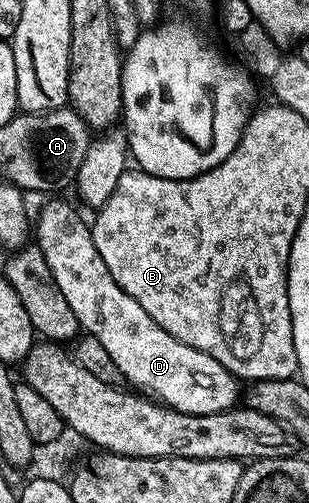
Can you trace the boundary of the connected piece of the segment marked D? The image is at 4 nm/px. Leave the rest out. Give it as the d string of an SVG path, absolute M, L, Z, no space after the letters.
M47 201L36 217L36 245L43 250L44 258L52 276L55 277L56 287L63 293L63 298L67 301L79 327L96 340L100 340L100 344L104 344L108 356L114 361L116 368L120 368L123 377L128 382L130 380L131 387L139 386L134 388L157 400L161 405L170 406L185 414L215 414L221 410L235 409L239 379L230 374L228 368L224 368L224 364L212 360L212 356L164 332L164 328L160 328L160 324L156 324L156 320L152 320L152 316L148 316L148 312L144 312L144 308L140 308L140 304L136 304L132 296L122 291L120 284L112 280L112 272L108 272L108 264L104 264L100 252L96 252L90 228L91 223L87 219L85 222L78 215L77 208L69 206L66 202Z

